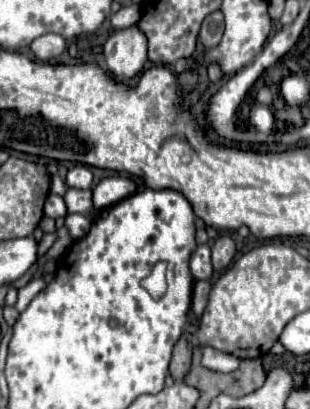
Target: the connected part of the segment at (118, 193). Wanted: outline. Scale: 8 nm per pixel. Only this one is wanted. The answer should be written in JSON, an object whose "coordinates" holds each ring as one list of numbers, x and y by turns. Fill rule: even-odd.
{"coordinates":[[112,175,112,177,104,177,102,181,98,181,98,185,94,185,92,189,92,203,94,209,106,209,116,205,118,201,122,201,124,197,132,195,136,191,136,183,130,177,122,177,122,175]]}

